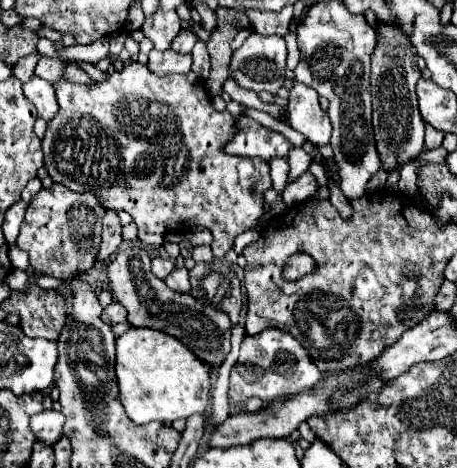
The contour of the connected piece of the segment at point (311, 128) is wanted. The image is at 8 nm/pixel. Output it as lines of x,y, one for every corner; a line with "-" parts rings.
293,81
293,89
287,105
289,125
303,133
315,145
327,145
331,137
331,123
327,111
319,107
319,95
303,85

